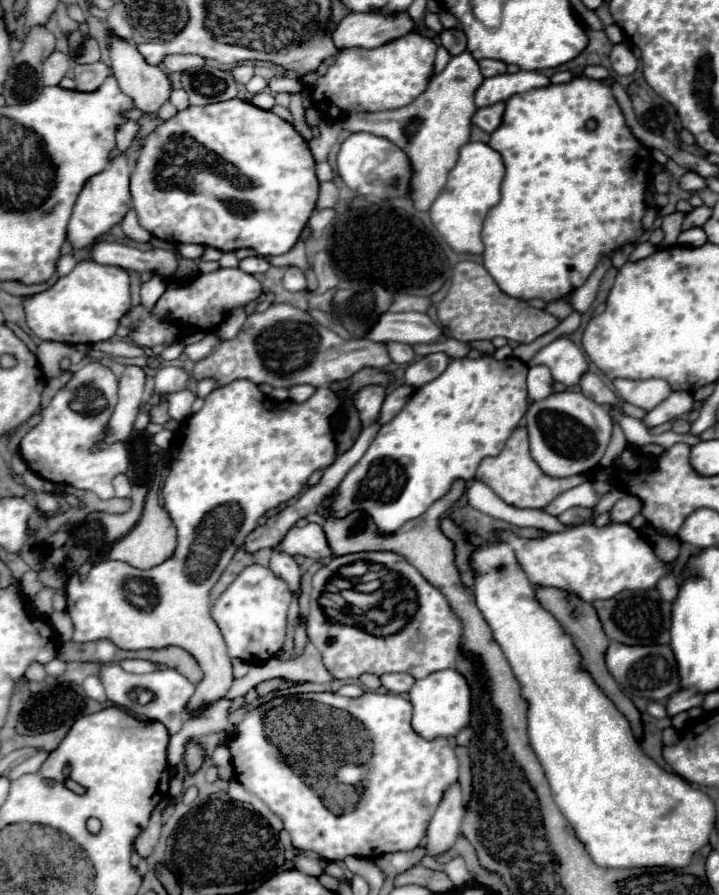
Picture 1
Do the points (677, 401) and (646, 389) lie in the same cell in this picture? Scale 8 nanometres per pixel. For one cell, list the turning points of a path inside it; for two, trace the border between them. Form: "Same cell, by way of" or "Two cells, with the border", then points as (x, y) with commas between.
Two cells, with the border (648, 411), (656, 408), (658, 404), (663, 404), (664, 400), (667, 400), (668, 396), (670, 396), (670, 394), (672, 394), (673, 391)

